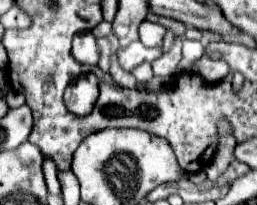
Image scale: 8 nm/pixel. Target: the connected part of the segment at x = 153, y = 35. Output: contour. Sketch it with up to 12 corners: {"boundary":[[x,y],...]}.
{"boundary":[[142,21],[140,41],[146,47],[162,47],[166,29]]}

